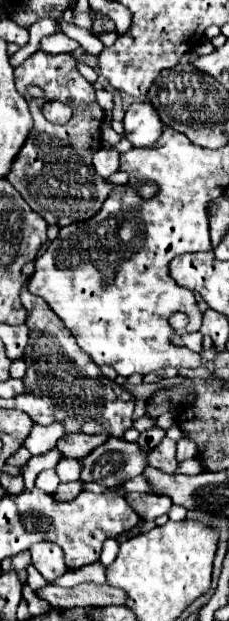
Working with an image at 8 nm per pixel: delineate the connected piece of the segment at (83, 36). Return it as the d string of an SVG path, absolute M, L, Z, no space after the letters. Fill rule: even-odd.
M59 22L62 32L69 38L77 41L80 46L90 55L97 56L103 49L102 42L86 29L80 29L74 24Z

